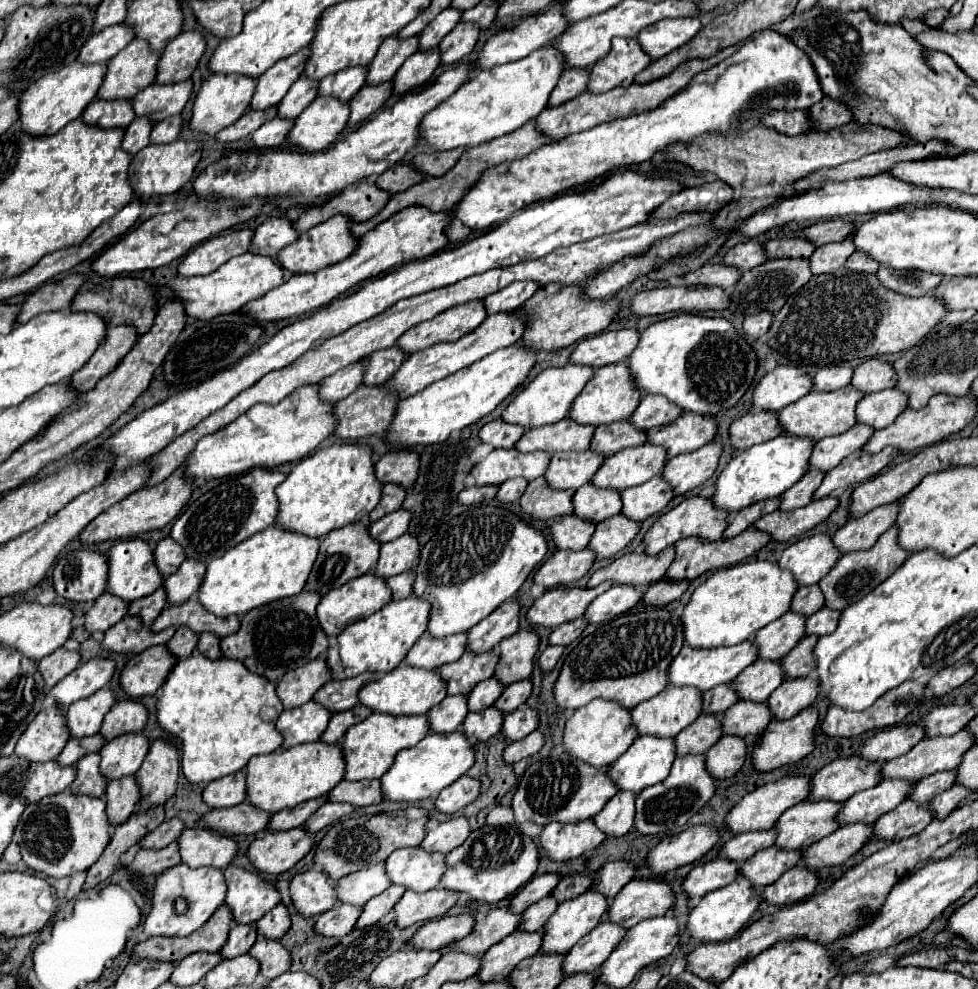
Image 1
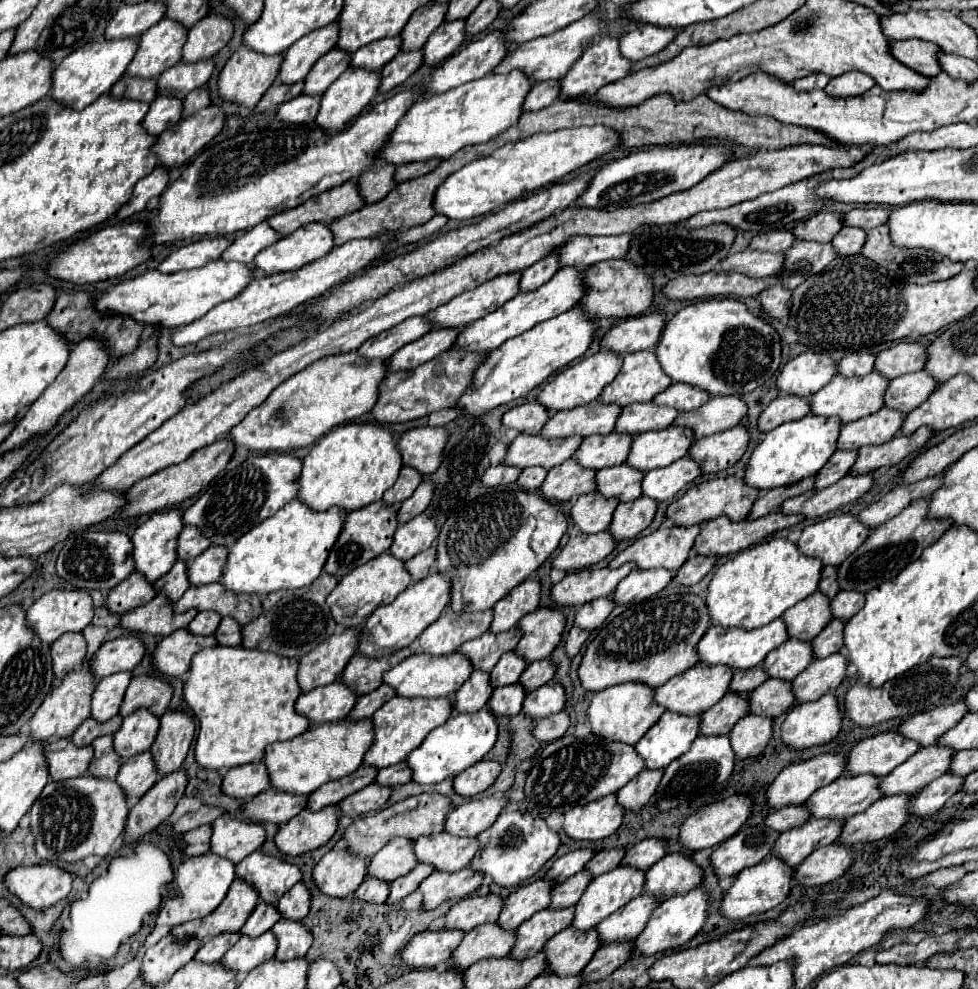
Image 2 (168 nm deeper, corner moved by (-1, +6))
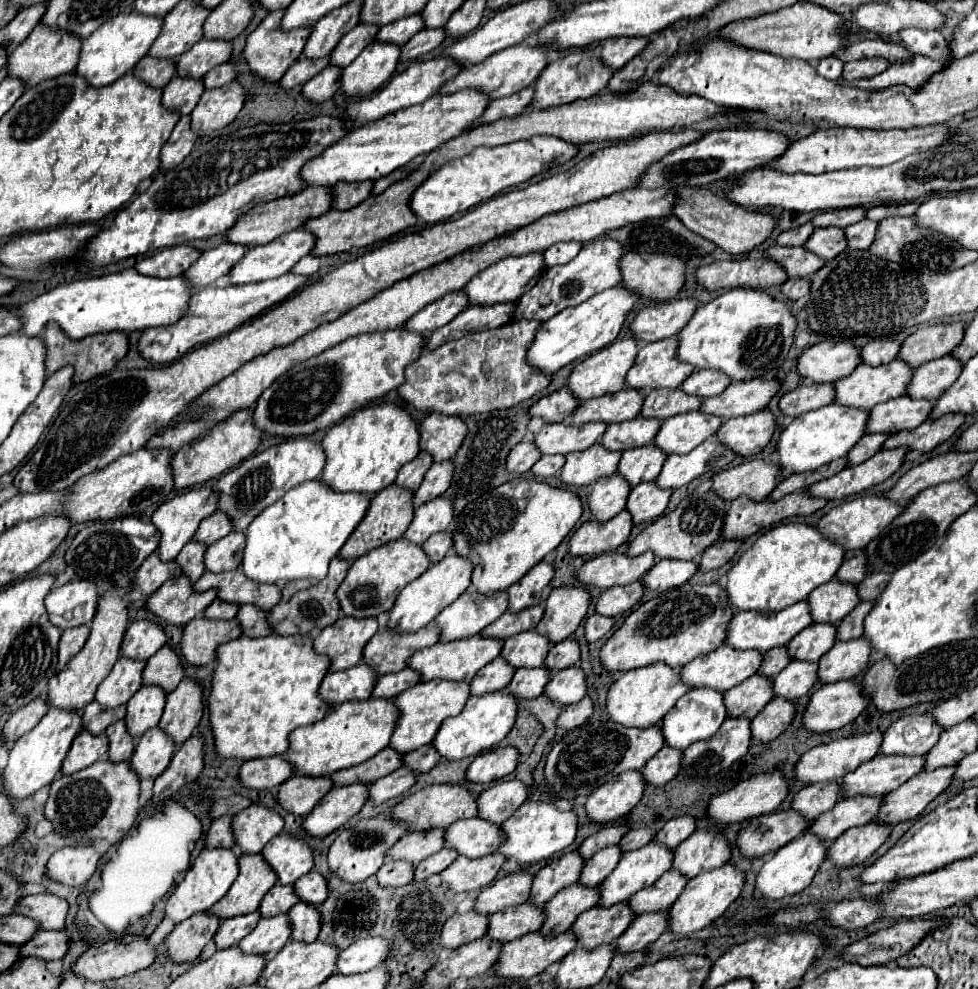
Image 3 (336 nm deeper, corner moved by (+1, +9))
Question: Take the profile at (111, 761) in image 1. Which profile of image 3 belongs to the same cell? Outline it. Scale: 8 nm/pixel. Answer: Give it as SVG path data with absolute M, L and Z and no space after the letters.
M140 687L136 695L126 703L126 727L132 739L136 741L144 731L150 731L158 725L164 711L166 693L160 687Z

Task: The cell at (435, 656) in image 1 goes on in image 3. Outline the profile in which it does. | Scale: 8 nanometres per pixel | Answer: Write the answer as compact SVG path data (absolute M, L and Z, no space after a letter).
M468 587L448 609L444 609L434 625L440 631L440 641L458 641L478 635L486 625L496 621L508 607L508 593L478 595Z

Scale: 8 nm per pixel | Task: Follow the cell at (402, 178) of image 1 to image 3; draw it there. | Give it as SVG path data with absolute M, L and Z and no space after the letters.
M372 181L338 183L336 187L332 187L332 191L336 195L336 199L334 199L336 209L352 209L372 195Z

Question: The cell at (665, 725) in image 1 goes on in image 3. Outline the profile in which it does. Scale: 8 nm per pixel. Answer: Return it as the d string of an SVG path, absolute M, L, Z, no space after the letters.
M720 645L708 655L696 657L688 667L680 671L680 681L690 689L710 687L716 691L728 691L744 679L752 677L760 667L762 655L758 651L736 651Z

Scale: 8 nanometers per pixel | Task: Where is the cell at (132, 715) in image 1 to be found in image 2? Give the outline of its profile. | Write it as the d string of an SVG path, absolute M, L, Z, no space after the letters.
M142 674L142 676L132 678L132 682L126 690L120 714L126 716L132 710L146 706L156 716L162 716L170 704L170 698L172 698L172 686L164 678Z

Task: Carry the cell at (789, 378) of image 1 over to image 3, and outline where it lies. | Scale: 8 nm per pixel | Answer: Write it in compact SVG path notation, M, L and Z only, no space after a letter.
M824 341L808 347L796 363L798 375L812 383L834 383L860 365L860 351L844 341Z

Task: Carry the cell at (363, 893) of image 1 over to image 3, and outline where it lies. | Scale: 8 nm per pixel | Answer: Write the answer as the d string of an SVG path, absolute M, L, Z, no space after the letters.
M432 829L432 831L420 831L420 833L406 833L398 839L396 845L392 845L386 851L386 859L396 861L408 861L408 863L420 863L422 859L430 857L432 853L442 849L444 829Z

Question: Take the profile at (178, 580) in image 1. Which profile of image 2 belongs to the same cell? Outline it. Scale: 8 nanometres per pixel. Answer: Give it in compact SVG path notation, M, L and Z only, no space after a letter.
M210 546L202 556L198 556L196 560L192 560L190 566L188 566L190 584L198 586L198 584L220 582L228 552L230 550L226 546Z

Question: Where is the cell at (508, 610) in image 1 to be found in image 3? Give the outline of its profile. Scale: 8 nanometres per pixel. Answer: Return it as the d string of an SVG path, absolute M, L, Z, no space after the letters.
M542 561L536 567L532 567L518 583L514 583L508 589L508 611L520 613L520 609L526 609L530 605L538 605L540 593L550 583L552 575L554 575L552 563Z

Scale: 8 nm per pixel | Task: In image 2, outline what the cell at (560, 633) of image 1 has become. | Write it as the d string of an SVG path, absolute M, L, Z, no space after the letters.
M612 596L596 598L596 600L580 606L580 610L574 618L574 626L586 628L586 630L596 630L604 624L604 620L610 616L610 612L614 608L616 608L616 602L614 602Z

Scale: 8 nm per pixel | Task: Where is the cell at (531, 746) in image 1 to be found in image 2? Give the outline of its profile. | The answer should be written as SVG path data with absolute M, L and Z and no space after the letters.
M562 710L558 714L552 714L548 718L538 720L538 726L534 730L534 736L540 742L552 742L556 738L562 738L568 728L570 728L570 716L568 716L568 712Z

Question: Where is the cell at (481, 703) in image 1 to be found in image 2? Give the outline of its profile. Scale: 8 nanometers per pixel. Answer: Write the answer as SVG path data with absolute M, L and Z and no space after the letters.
M514 650L502 654L498 664L492 668L492 684L494 684L494 688L518 682L518 678L526 670L526 666L528 666L528 662L520 654L516 654Z

